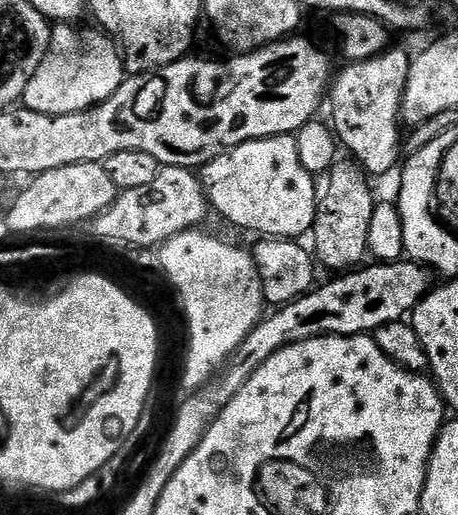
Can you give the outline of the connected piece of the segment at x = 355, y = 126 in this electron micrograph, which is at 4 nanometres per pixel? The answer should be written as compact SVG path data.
M383 49L374 58L343 65L343 70L339 74L337 71L329 87L329 121L334 137L344 147L345 153L347 150L370 174L386 174L394 165L399 165L398 122L402 118L402 98L406 95L411 61L411 55L402 50Z

